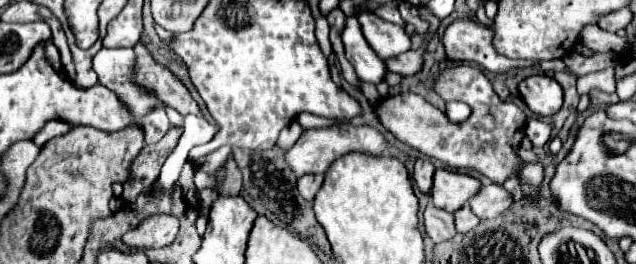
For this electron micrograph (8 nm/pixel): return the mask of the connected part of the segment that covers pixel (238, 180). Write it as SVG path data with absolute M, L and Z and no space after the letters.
M230 157L226 163L226 179L218 187L218 193L220 195L238 195L240 189L242 189L242 175L240 175L240 169L236 167L234 159Z

